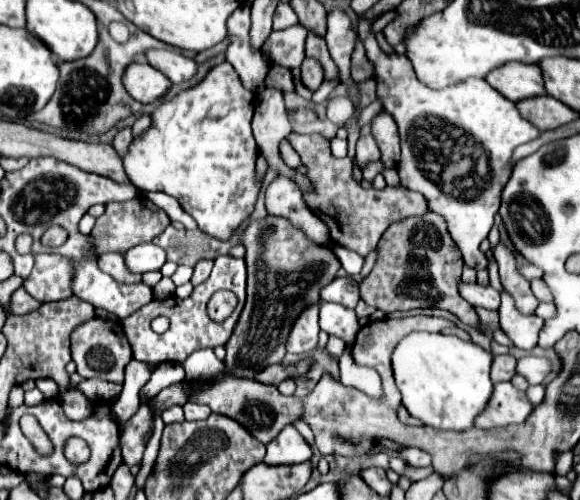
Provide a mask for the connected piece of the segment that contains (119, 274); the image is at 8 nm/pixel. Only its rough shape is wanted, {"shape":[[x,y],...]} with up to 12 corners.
{"shape":[[120,253],[100,257],[98,267],[120,283],[140,283]]}

